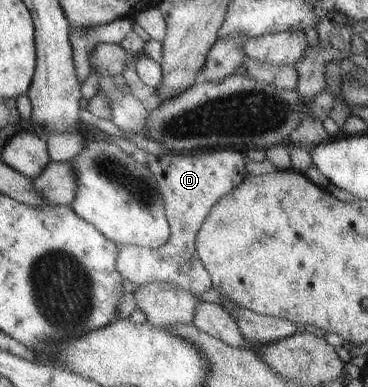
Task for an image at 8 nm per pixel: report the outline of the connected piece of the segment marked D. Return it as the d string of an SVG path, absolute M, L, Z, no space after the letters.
M121 139L113 142L119 145L121 151L131 155L137 165L145 165L149 169L163 197L163 209L170 227L170 238L165 245L157 249L146 250L144 247L137 246L119 248L115 257L117 273L137 286L167 283L171 287L179 287L193 295L207 291L212 287L211 278L197 257L194 237L215 201L237 187L245 179L245 175L249 174L245 169L246 159L239 151L229 147L219 147L203 153L170 153L155 157L131 142L127 143Z

